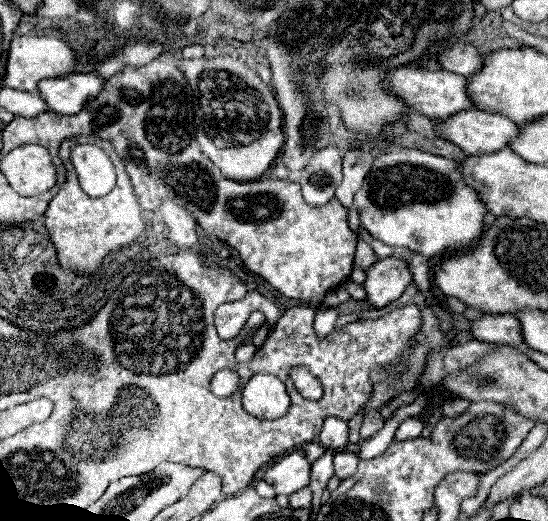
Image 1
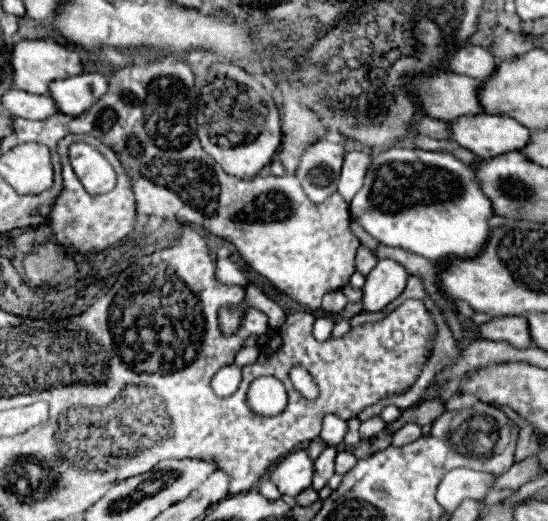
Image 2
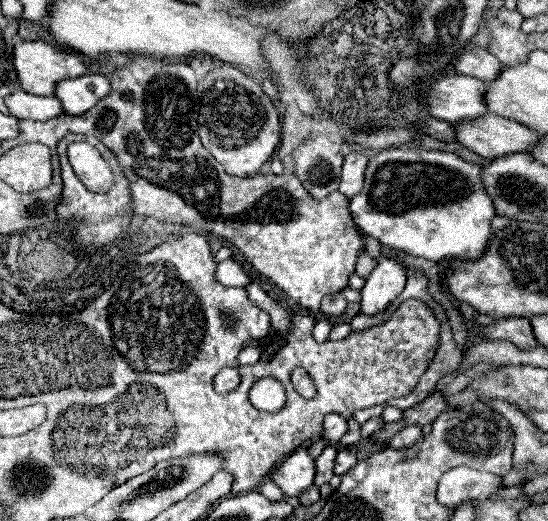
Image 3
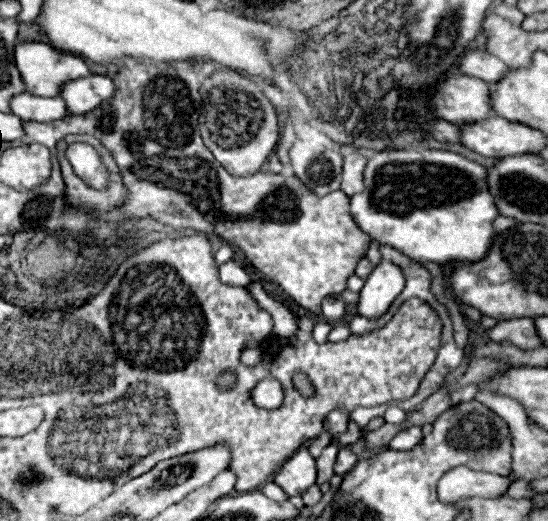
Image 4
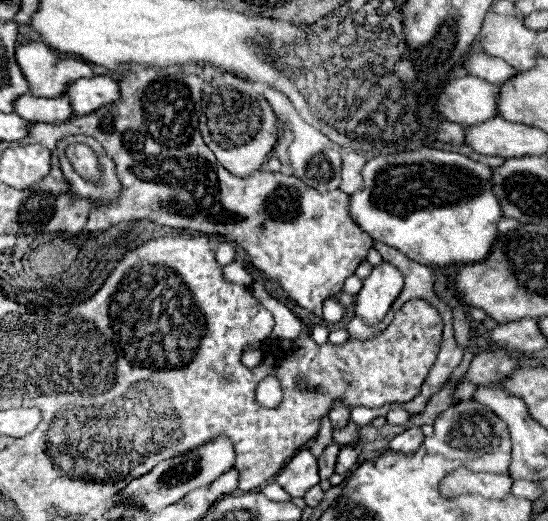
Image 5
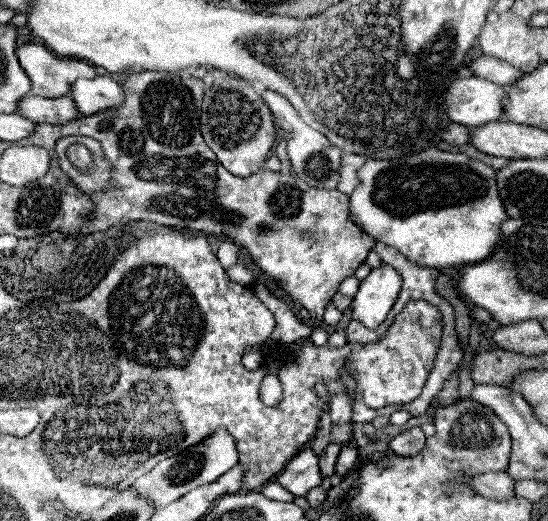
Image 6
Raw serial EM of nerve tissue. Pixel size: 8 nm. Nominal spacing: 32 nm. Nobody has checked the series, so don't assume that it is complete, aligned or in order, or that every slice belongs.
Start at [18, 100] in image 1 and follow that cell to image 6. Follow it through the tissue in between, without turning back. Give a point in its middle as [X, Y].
[40, 111]

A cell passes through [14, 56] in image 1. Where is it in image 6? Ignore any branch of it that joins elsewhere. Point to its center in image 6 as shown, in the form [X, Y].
[51, 76]

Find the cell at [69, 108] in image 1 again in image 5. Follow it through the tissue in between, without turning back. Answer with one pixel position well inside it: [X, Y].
[88, 94]

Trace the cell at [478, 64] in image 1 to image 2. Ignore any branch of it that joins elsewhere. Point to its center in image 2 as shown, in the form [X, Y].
[474, 61]

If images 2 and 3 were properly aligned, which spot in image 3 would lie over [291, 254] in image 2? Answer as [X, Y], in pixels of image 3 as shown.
[291, 254]

